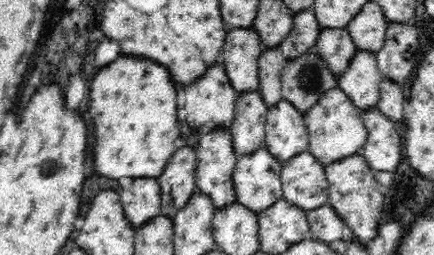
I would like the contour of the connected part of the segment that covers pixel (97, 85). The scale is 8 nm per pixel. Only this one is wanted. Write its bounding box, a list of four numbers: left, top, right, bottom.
[88,55,180,181]

